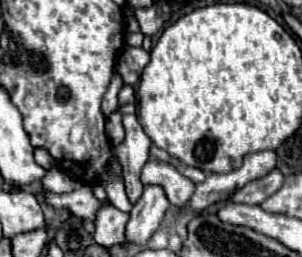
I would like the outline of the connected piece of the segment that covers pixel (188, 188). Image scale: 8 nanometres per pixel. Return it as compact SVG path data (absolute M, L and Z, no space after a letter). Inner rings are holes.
M158 160L146 162L146 166L142 168L142 182L160 184L174 206L186 206L196 190L196 184L190 178L180 174L172 164Z

